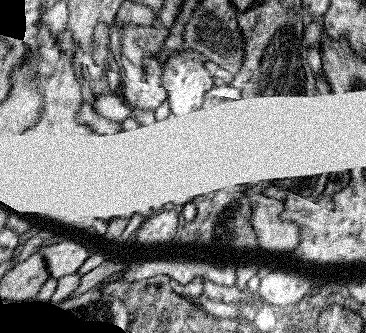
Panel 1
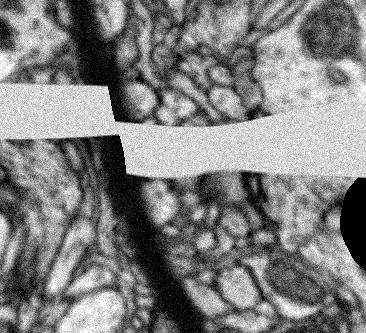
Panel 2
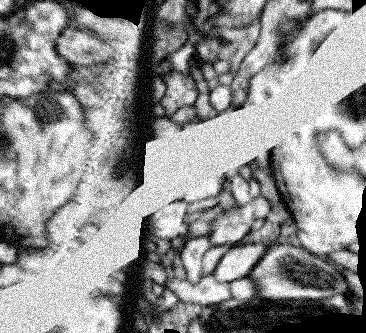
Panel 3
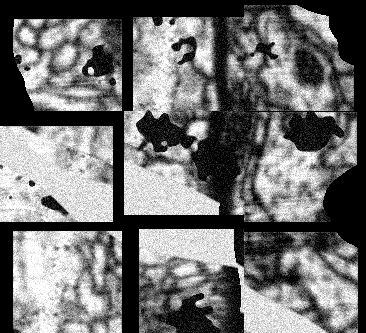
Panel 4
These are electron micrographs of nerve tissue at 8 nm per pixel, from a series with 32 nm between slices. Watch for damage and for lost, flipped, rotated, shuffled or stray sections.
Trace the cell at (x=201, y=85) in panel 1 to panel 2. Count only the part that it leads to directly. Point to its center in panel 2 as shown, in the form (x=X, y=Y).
(x=178, y=106)

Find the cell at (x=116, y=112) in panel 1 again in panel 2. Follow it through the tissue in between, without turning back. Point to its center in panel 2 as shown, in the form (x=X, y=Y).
(x=224, y=100)

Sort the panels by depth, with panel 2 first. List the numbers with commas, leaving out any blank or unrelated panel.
2, 4, 3, 1

